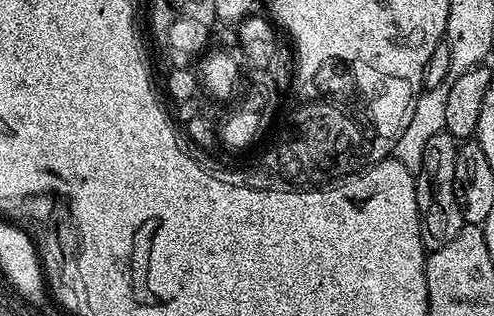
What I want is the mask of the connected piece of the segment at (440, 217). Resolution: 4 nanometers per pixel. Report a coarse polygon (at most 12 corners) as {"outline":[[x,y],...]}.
{"outline":[[435,133],[415,173],[421,240],[443,249],[463,226],[458,140]]}

